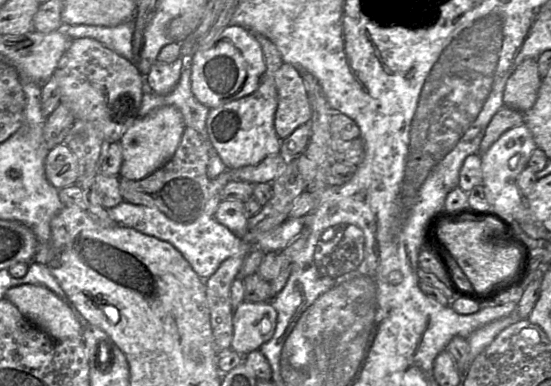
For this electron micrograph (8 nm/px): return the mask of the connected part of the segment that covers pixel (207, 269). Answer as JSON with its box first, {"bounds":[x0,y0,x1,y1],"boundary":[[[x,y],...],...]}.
{"bounds":[107,189,253,281],"boundary":[[[209,189],[208,199],[203,211],[190,223],[173,221],[157,208],[131,204],[125,200],[117,206],[107,209],[107,213],[119,225],[134,228],[143,234],[169,242],[182,254],[194,272],[204,281],[219,268],[224,260],[237,255],[247,256],[253,247],[244,243],[241,238],[216,220],[215,213],[221,201],[221,197],[217,197],[217,195],[210,196]]]}

